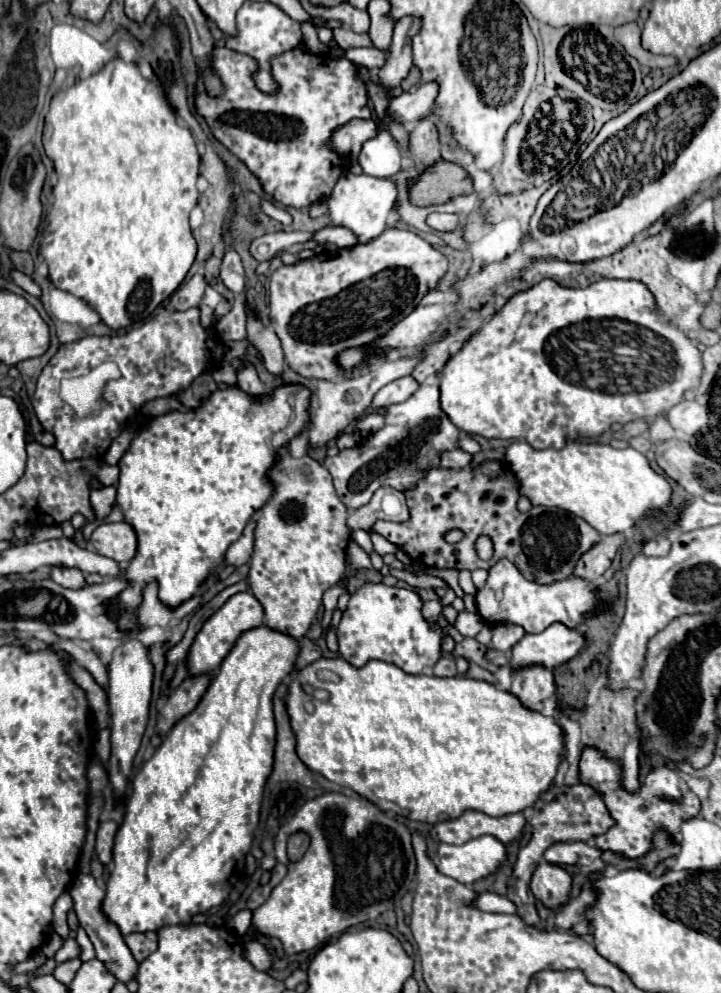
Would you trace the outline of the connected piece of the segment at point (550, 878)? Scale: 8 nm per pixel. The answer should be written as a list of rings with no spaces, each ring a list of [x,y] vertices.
[[[540,863],[538,869],[534,871],[530,887],[536,899],[544,903],[544,907],[556,909],[570,899],[572,877],[558,865]]]

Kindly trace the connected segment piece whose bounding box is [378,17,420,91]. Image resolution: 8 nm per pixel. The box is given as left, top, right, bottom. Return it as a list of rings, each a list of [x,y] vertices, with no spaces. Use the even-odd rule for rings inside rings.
[[[404,17],[394,25],[394,37],[392,37],[392,49],[386,57],[386,67],[378,71],[380,87],[384,91],[390,91],[400,85],[400,81],[408,75],[412,67],[412,37],[418,33],[420,21],[414,17]]]

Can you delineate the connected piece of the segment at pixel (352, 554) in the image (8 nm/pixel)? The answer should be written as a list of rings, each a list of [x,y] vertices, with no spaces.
[[[352,541],[346,549],[346,569],[356,571],[356,569],[362,569],[362,567],[366,567],[366,569],[372,567],[370,559],[368,559],[368,553],[356,541]]]

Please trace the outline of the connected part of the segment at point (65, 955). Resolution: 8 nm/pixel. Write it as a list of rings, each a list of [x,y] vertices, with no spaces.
[[[68,939],[68,941],[62,945],[62,949],[54,955],[54,959],[56,959],[56,963],[62,963],[62,961],[74,959],[74,957],[78,957],[78,955],[80,955],[80,947],[78,947],[78,943],[76,943],[74,939]]]

